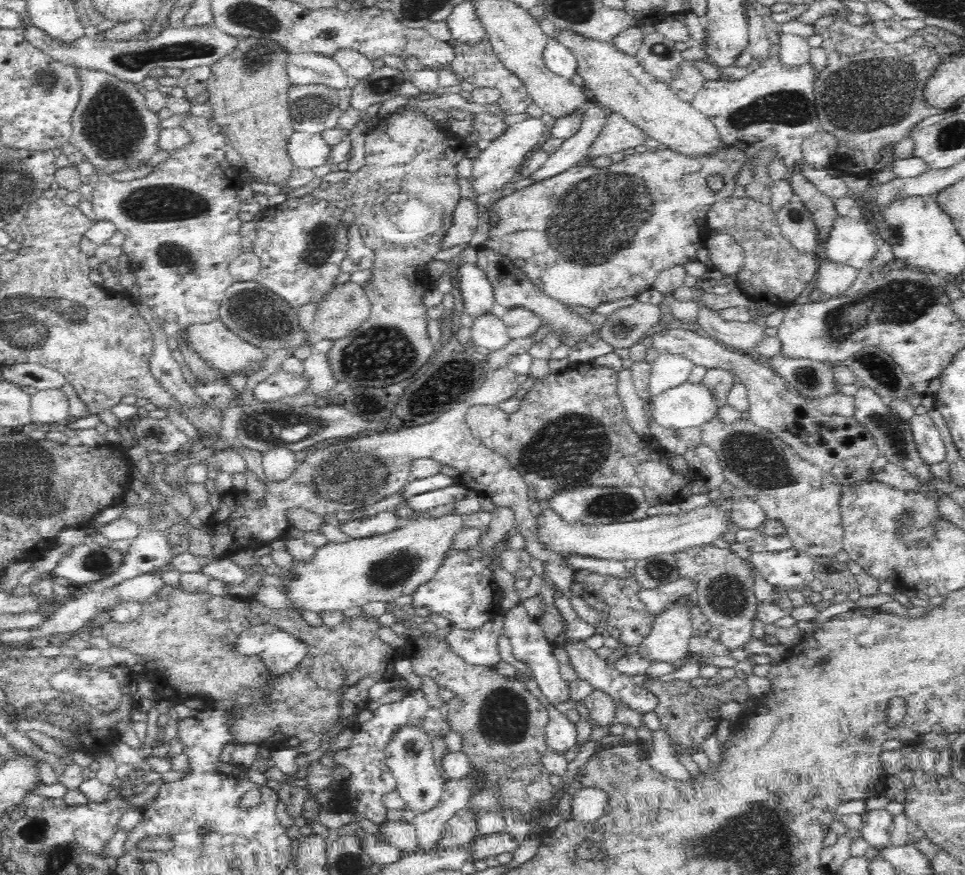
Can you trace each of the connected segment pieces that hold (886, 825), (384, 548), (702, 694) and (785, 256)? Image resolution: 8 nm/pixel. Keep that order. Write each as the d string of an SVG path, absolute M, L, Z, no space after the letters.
M886 809L866 810L862 815L863 825L860 830L862 837L870 843L872 851L882 850L890 846L890 832L894 826L894 816Z
M448 513L432 518L422 516L394 530L390 534L372 536L372 538L351 539L346 542L328 542L317 548L314 558L310 562L294 562L288 572L290 578L285 582L283 592L292 604L294 610L310 610L325 612L327 610L338 610L343 612L354 606L364 606L369 602L394 601L405 594L412 594L418 586L425 583L435 570L440 566L443 558L450 550L454 536L462 527L462 519L465 515Z
M640 674L631 678L637 686L654 694L658 699L658 704L654 708L654 714L660 720L660 730L664 730L664 735L670 741L670 747L676 750L674 757L680 758L682 754L690 754L694 748L701 747L704 741L712 734L715 734L716 726L721 720L718 710L728 702L734 701L743 704L750 698L750 691L746 680L734 677L730 680L722 680L720 687L690 686L688 681L654 680L648 674Z
M746 196L727 197L710 208L707 224L710 232L733 236L742 246L745 251L745 266L734 278L734 282L756 303L768 301L785 308L793 304L806 288L806 283L815 277L820 258L796 253L790 243L782 237L782 230L770 206L763 205L760 200L752 201Z

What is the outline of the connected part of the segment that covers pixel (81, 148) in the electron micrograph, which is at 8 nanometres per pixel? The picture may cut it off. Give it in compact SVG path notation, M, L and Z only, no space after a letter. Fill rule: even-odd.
M76 65L75 72L81 86L78 104L71 120L73 128L70 144L89 162L96 174L116 174L124 170L138 170L152 156L160 152L162 118L148 110L145 91L135 82L114 75Z

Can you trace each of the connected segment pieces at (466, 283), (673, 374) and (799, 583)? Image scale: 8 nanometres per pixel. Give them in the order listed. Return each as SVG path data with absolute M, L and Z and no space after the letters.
M462 263L457 271L465 311L474 319L491 314L496 297L490 279L474 264Z
M658 354L650 363L649 391L655 397L686 383L695 365L692 360L679 354Z
M792 548L782 552L753 552L750 562L774 588L776 596L801 592L815 578L814 557Z

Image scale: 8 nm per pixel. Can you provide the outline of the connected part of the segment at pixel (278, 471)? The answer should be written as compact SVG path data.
M280 443L270 445L270 448L265 449L262 453L261 467L268 480L275 482L286 480L299 464L296 461L296 452L288 450L286 446Z

